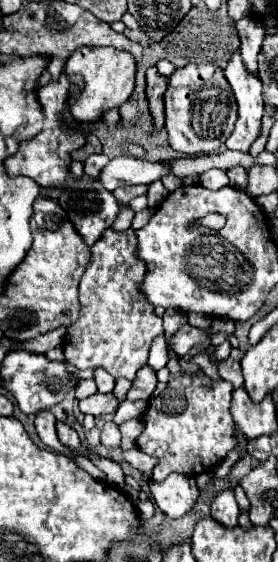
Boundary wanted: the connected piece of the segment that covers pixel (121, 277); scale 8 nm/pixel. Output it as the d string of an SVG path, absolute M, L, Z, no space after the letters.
M108 228L90 248L90 254L92 258L78 286L80 318L68 326L64 338L66 362L80 370L104 368L114 378L134 380L136 372L148 362L152 340L164 334L162 318L156 316L152 304L138 290L144 278L144 262L136 258L136 234L132 228L126 232Z

